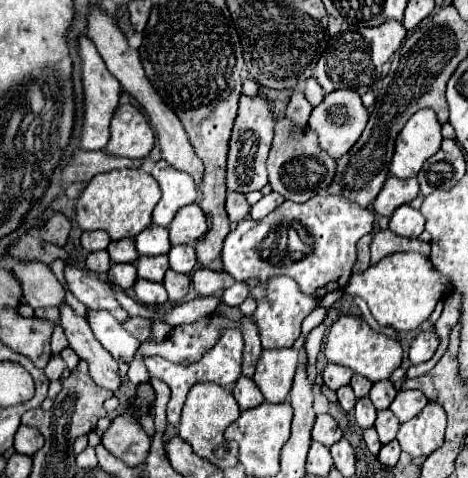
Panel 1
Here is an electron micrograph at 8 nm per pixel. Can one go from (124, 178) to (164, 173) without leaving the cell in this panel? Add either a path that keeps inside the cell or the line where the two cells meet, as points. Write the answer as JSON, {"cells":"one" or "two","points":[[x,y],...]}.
{"cells":"two","points":[[150,173],[159,184],[162,193],[161,200],[154,208],[152,222]]}

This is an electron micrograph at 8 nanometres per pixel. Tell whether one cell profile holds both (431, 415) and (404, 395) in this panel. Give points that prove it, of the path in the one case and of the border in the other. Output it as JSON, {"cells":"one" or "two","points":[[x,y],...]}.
{"cells":"two","points":[[400,423],[404,423],[413,419],[415,415],[418,415],[422,411],[422,408],[425,405],[427,405],[428,401]]}

